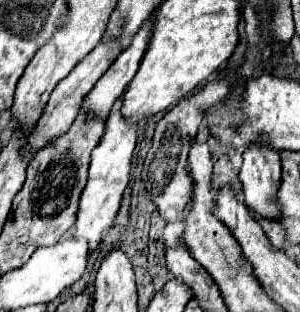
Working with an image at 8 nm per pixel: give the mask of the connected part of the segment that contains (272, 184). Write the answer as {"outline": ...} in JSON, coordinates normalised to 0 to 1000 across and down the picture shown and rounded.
{"outline":[[[870,465],[830,471],[810,490],[797,574],[810,593],[817,657],[870,702],[930,708],[937,670],[923,651],[923,612],[937,593],[937,522],[923,484]]]}

